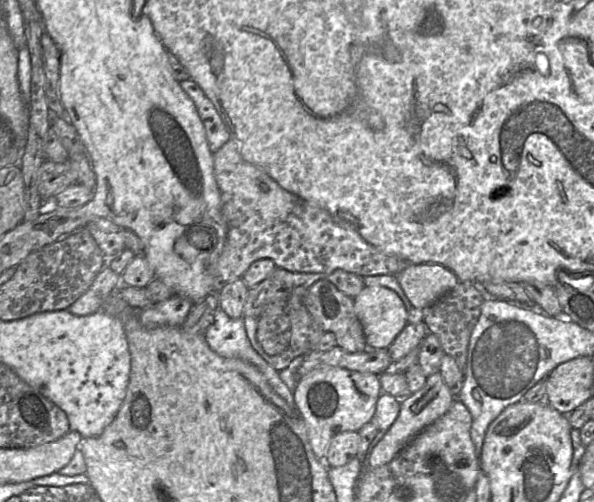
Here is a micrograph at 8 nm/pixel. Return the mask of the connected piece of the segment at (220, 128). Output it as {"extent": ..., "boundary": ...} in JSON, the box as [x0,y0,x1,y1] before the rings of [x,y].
{"extent":[179,78,231,153],"boundary":[[[191,78],[179,82],[181,89],[194,102],[212,153],[216,152],[231,138],[228,129],[212,101]]]}

